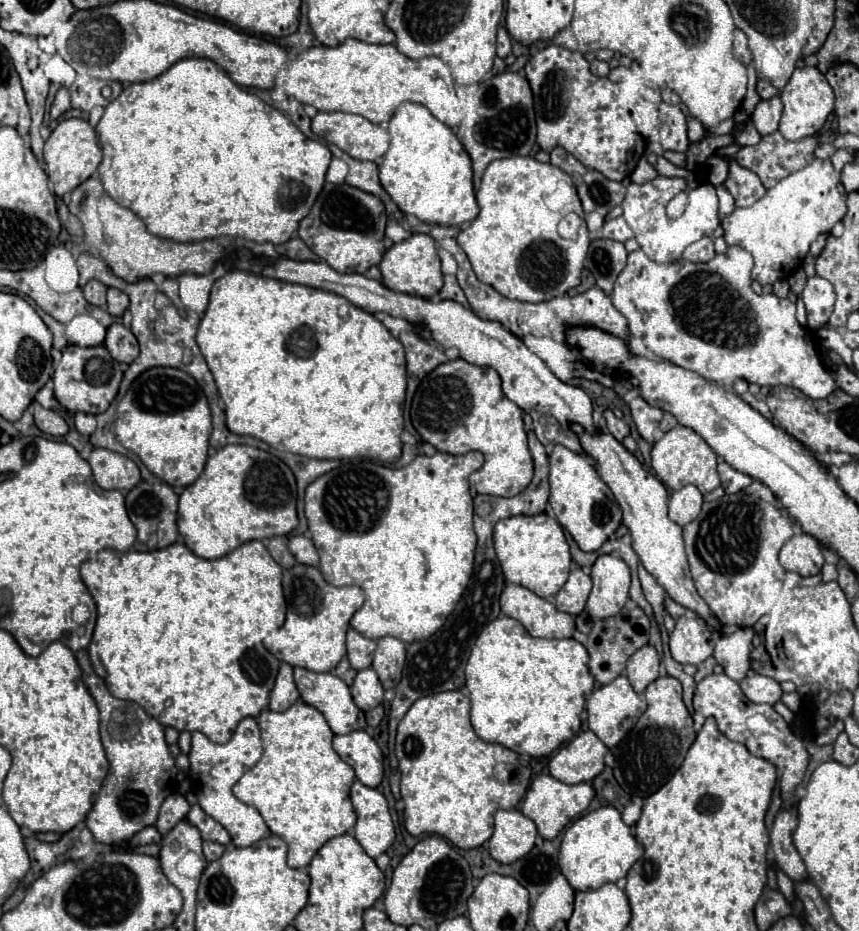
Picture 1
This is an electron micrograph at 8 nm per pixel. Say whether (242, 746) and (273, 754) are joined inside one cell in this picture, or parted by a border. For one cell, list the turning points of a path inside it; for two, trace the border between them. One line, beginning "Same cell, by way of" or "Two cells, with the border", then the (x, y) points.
Two cells, with the border (257, 718), (261, 732), (263, 754), (258, 763), (236, 782), (236, 785), (233, 787), (233, 793), (238, 800), (253, 806), (260, 812), (272, 834)

